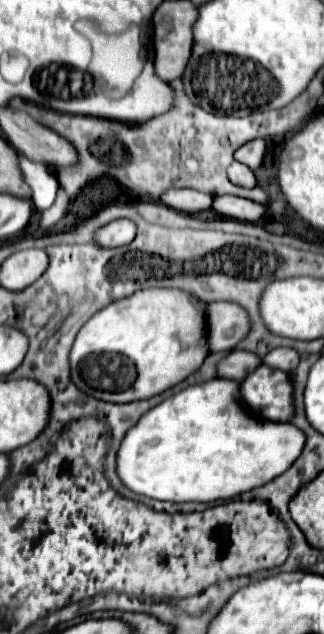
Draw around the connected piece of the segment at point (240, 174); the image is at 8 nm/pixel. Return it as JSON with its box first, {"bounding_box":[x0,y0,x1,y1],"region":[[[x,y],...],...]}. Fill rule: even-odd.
{"bounding_box":[227,162,257,188],"region":[[[233,162],[229,168],[227,168],[227,176],[233,184],[237,186],[243,186],[243,188],[253,188],[257,184],[255,180],[255,174],[241,162]]]}

